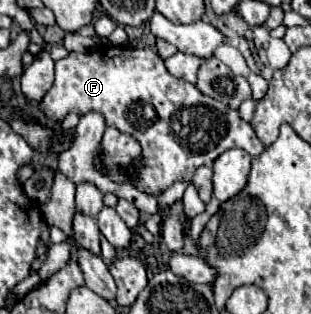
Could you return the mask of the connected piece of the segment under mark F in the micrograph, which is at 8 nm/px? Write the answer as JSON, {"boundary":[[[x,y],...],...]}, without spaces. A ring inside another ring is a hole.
{"boundary":[[[101,46],[85,54],[71,52],[67,58],[55,62],[55,82],[45,94],[41,108],[51,120],[63,120],[67,112],[77,112],[81,116],[89,110],[97,110],[105,116],[107,126],[115,126],[121,132],[135,136],[141,142],[141,156],[145,160],[145,172],[141,172],[141,184],[137,188],[153,196],[167,190],[177,180],[191,180],[193,172],[199,166],[213,166],[213,162],[231,148],[241,148],[249,156],[259,156],[265,148],[251,124],[239,116],[239,110],[201,94],[197,86],[171,76],[163,60],[151,48],[137,50],[121,46]],[[177,120],[181,124],[181,130],[173,132],[173,122]]]}

